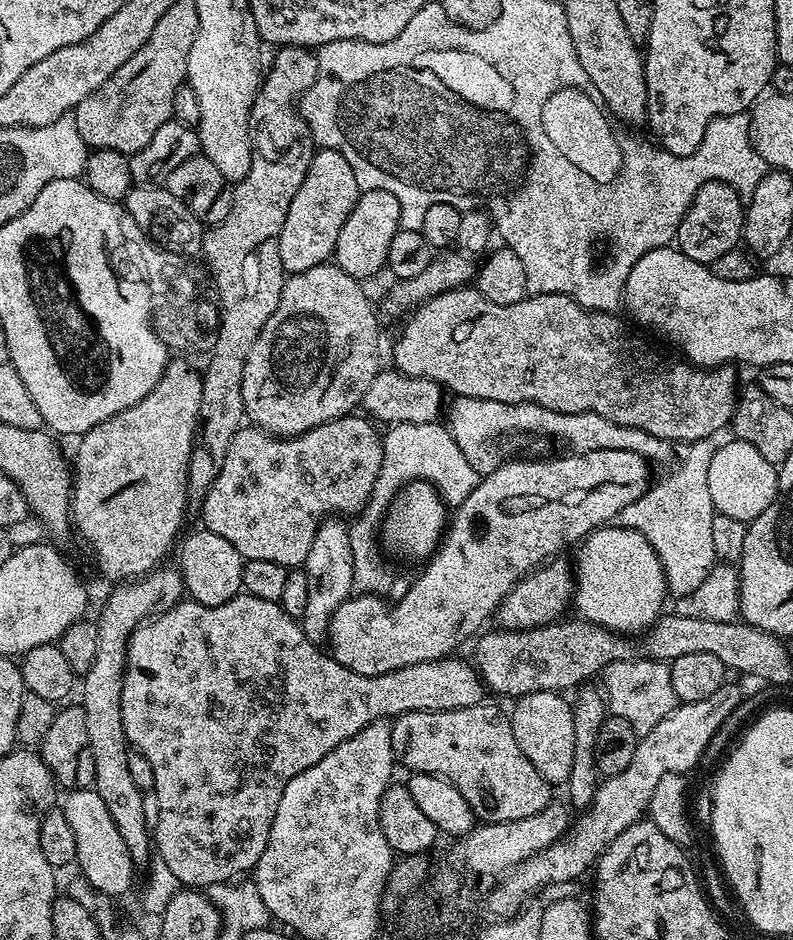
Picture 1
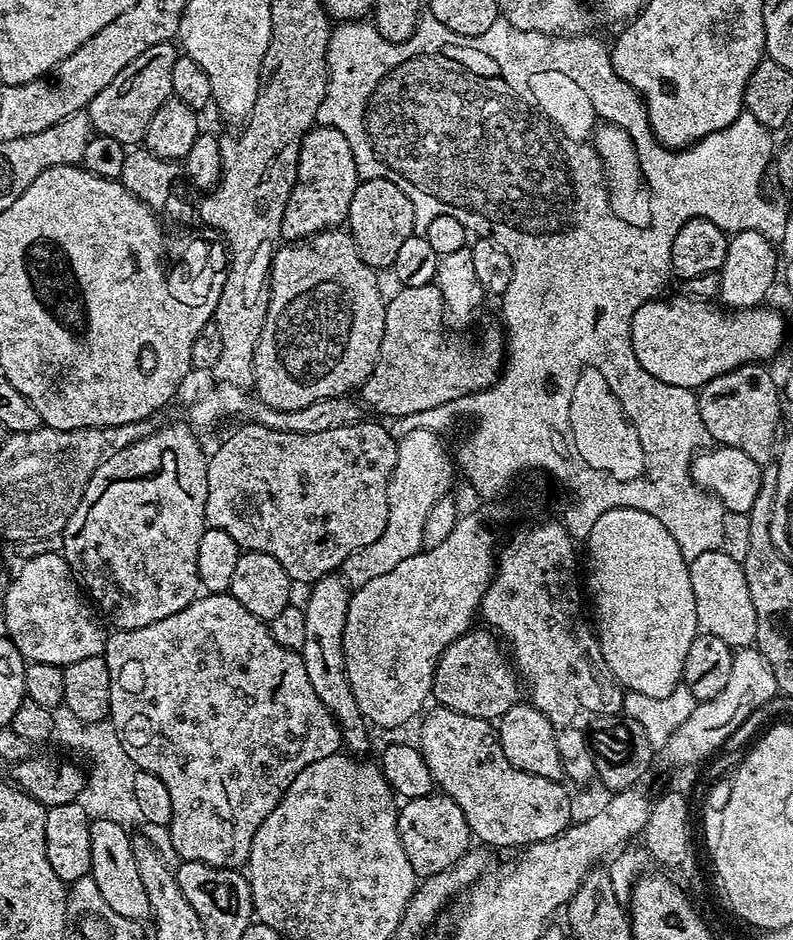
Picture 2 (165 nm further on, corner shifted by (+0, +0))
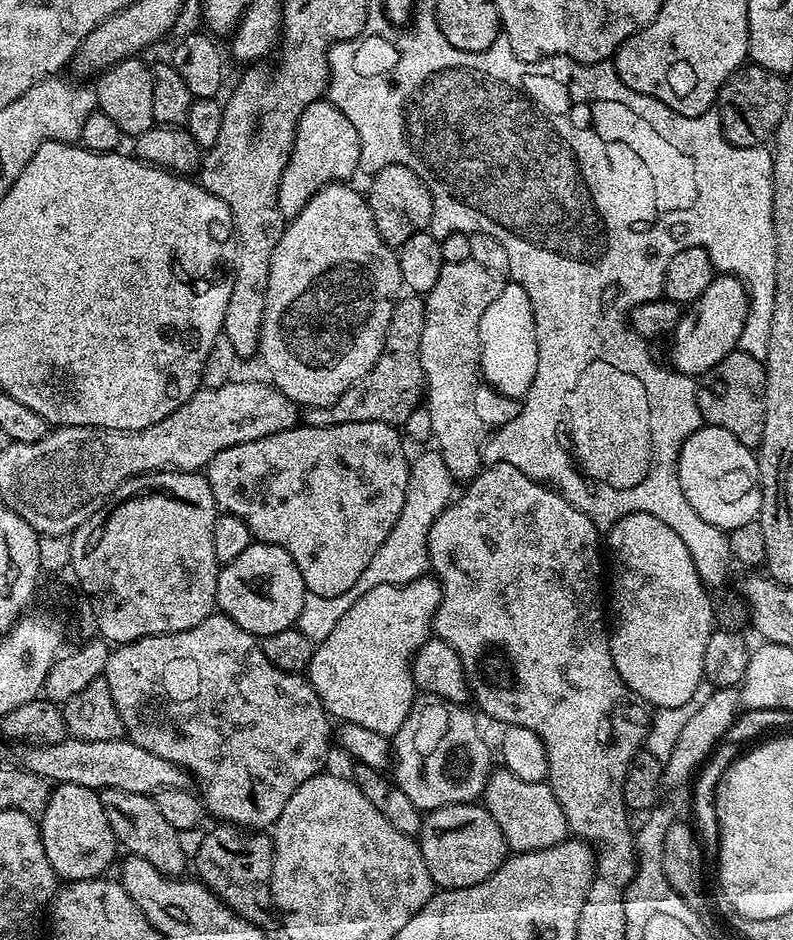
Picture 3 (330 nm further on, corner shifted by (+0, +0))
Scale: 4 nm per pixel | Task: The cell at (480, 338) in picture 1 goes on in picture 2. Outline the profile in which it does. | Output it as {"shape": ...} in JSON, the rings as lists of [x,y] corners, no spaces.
{"shape":[[[436,283],[400,288],[393,294],[392,300],[390,296],[384,305],[384,333],[378,358],[372,365],[371,374],[358,389],[358,396],[361,396],[359,399],[365,409],[373,408],[386,418],[415,414],[462,398],[464,395],[484,391],[499,379],[506,363],[505,337],[501,333],[499,336],[496,332],[488,332],[471,348],[460,340],[447,340],[444,337],[444,324],[446,325],[444,298]]]}

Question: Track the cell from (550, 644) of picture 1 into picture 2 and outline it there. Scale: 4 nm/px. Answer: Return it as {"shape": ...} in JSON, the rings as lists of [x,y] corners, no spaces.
{"shape":[[[484,626],[478,628],[459,636],[440,655],[434,670],[431,699],[439,707],[458,710],[458,714],[496,722],[510,706],[521,703],[522,680],[497,633]]]}

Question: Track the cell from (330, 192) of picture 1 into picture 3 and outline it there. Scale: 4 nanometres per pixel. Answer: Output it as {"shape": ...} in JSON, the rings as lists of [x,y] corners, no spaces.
{"shape":[[[321,98],[314,101],[306,110],[296,127],[296,137],[292,152],[288,155],[286,170],[278,186],[278,210],[285,221],[293,220],[298,213],[328,184],[351,181],[352,175],[360,168],[360,143],[358,130],[350,123],[350,118],[338,110],[332,101]]]}

